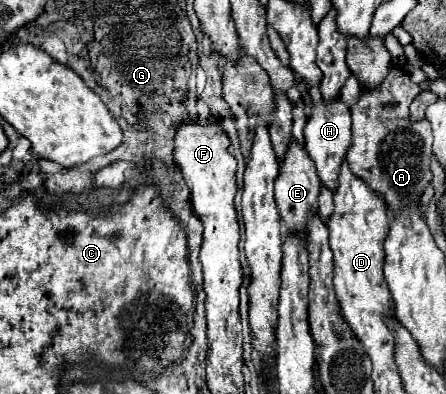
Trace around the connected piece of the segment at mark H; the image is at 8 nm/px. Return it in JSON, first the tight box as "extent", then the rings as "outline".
{"extent":[304,100,352,192],"outline":[[[334,100],[332,104],[314,104],[312,106],[312,116],[304,128],[306,136],[306,152],[314,160],[318,176],[326,188],[332,192],[338,188],[338,174],[340,174],[340,164],[344,162],[344,156],[352,144],[352,132],[350,132],[350,110],[346,104],[340,100]]]}

